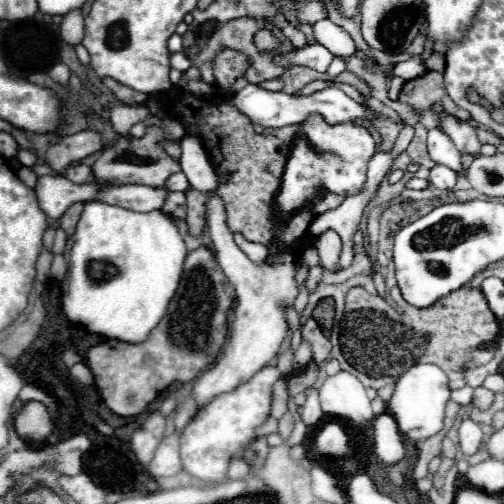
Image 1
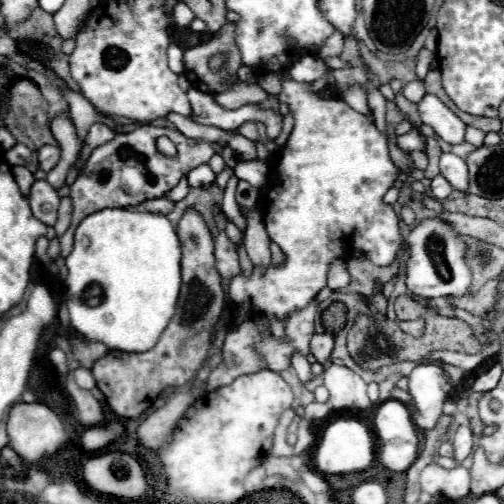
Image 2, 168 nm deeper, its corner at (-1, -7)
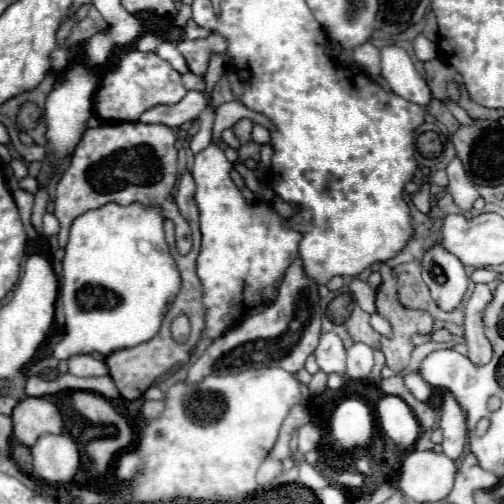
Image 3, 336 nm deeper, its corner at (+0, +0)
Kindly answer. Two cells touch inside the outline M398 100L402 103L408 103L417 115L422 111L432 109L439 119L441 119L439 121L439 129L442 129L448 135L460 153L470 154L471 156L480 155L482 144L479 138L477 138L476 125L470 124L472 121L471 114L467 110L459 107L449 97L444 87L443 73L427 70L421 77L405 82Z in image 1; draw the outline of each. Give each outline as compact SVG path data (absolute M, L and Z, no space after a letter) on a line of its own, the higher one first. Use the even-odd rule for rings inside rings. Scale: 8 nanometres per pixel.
M427 70L421 77L405 82L398 100L408 103L417 115L422 111L432 109L434 103L439 102L450 115L454 115L461 121L472 121L471 114L449 97L444 87L443 73L437 71Z
M439 102L434 103L432 110L441 119L439 129L442 129L448 135L460 153L470 154L471 156L480 155L482 144L477 138L476 125L461 121L454 115L450 115Z

